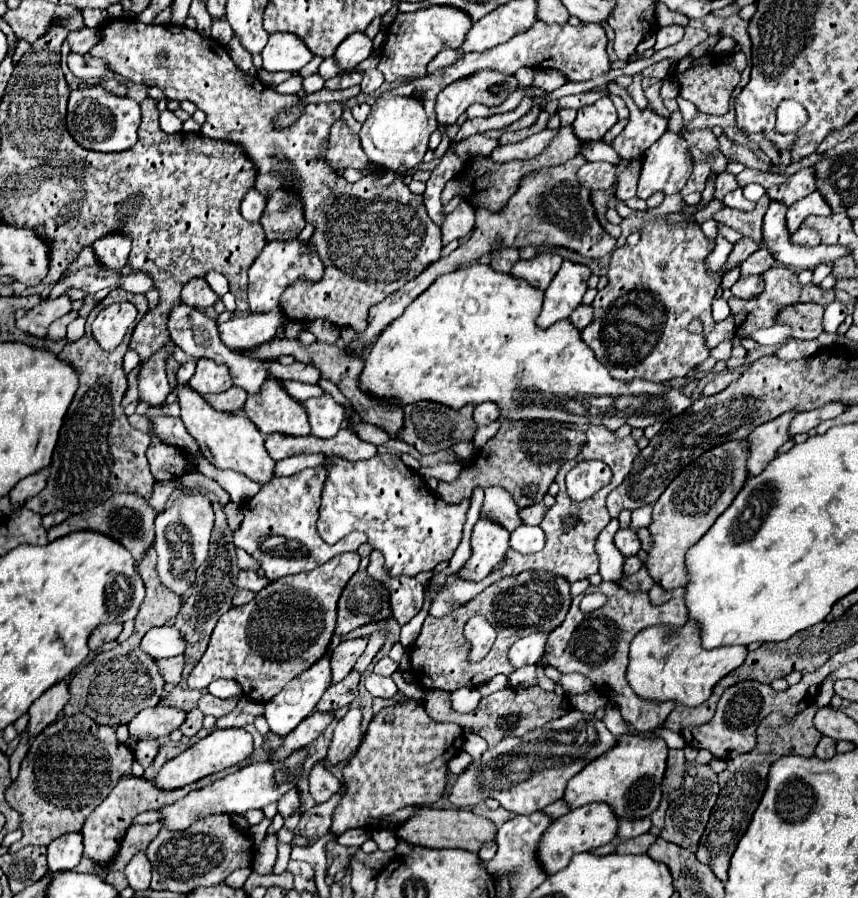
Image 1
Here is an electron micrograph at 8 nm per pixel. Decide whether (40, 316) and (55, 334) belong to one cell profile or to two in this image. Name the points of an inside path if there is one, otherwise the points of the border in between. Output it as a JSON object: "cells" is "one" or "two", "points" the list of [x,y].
{"cells":"two","points":[[47,337],[48,328],[56,320],[59,320],[62,316],[65,316],[68,312],[71,312],[71,310]]}

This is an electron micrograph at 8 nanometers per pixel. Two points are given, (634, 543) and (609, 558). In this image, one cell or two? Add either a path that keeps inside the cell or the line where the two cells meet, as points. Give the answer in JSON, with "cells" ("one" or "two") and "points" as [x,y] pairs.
{"cells":"two","points":[[620,529],[618,530],[618,532],[616,532],[614,544],[616,545],[616,548],[625,557]]}

